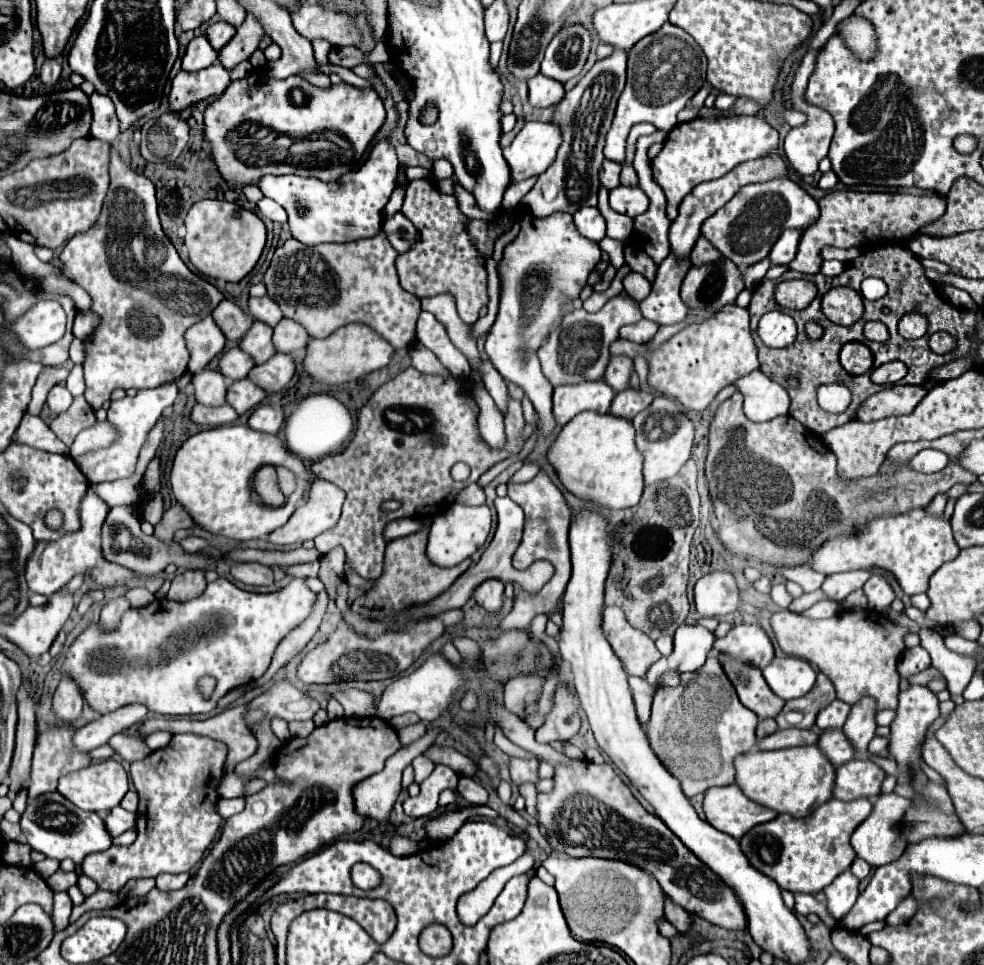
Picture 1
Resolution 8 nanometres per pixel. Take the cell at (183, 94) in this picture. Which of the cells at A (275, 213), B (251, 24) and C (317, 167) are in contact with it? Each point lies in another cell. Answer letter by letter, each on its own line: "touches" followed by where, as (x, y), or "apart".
A: apart
B: touches (222, 67)
C: touches (222, 94)

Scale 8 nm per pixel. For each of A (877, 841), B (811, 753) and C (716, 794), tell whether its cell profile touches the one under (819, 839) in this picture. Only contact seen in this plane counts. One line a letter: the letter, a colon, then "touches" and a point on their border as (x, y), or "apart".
A: touches (857, 827)
B: touches (805, 815)
C: touches (757, 825)

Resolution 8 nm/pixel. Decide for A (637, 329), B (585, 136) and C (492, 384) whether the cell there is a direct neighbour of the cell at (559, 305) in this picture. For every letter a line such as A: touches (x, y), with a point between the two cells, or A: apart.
A: apart
B: touches (546, 214)
C: touches (497, 369)

